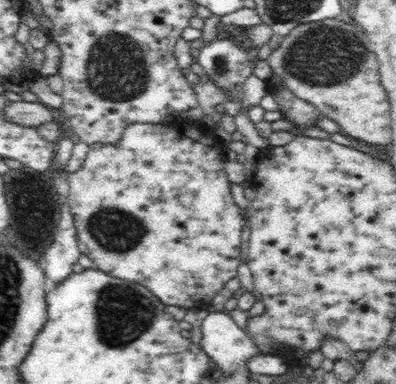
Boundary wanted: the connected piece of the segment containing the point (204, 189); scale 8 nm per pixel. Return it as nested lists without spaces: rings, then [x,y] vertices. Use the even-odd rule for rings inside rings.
[[[176,120],[173,123],[133,123],[124,128],[120,139],[114,144],[90,144],[86,159],[82,167],[74,173],[67,175],[69,182],[69,208],[72,214],[78,247],[81,253],[87,255],[94,265],[104,273],[136,282],[148,288],[164,305],[178,305],[182,308],[194,308],[196,305],[207,306],[210,301],[218,295],[229,279],[236,277],[240,263],[240,245],[242,245],[242,227],[244,227],[244,216],[242,209],[234,202],[230,194],[230,182],[225,173],[223,162],[225,157],[225,144],[217,136],[202,132],[201,123],[188,124]]]

